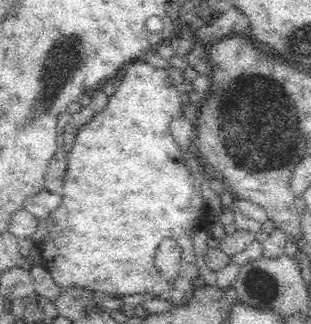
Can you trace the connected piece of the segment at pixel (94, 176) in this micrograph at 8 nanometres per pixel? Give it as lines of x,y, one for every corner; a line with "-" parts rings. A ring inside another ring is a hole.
138,59
127,64
126,72
122,81
116,83
117,89
108,97
106,105
102,111
94,113
90,119
90,123
86,123
84,127
80,127
80,131
74,137
72,147
66,152
65,158
61,162
65,162
64,173
65,176
61,183
64,183
64,197
60,207
56,207
47,215
47,229
48,235
44,241
37,244
41,251
40,264
45,267
53,279
54,285
61,288
83,287
91,289
92,291
100,291
109,297
127,296
135,294
148,294
153,297
159,297
164,301
168,301
173,307
186,306
191,303
196,291
196,281
200,281
200,271
198,270
198,263
192,247
192,235
194,231
203,223
203,215
206,212
202,207
201,187
203,180
196,175
190,173
188,169
184,169
182,161
180,161
180,153
178,153
178,144
174,141
173,135
170,135
170,123
172,119
177,118
182,112
182,99
176,86
172,84
172,79
168,76
165,69
158,69
149,63
-
164,237
172,237
176,239
181,247
181,264
177,269
177,274
173,278
166,278
159,274
155,266
155,253
160,241

